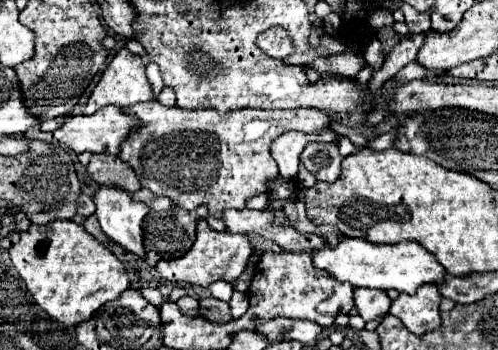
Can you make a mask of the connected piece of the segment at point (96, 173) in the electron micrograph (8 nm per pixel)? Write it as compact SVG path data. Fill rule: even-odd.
M106 153L92 155L88 163L88 173L98 185L116 185L130 193L140 189L140 181L136 179L130 165L126 165L118 157L112 159L112 155L106 155Z

